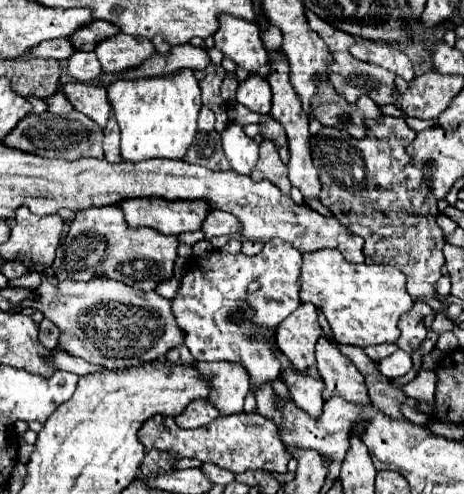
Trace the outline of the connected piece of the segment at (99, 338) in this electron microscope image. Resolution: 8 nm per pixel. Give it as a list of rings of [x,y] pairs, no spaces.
[[[46,277],[34,293],[38,297],[22,301],[12,313],[20,313],[26,307],[40,311],[60,329],[60,351],[82,357],[92,365],[102,365],[104,369],[128,369],[158,361],[164,359],[172,347],[184,343],[184,333],[174,321],[170,301],[156,291],[142,293],[140,289],[130,289],[130,285],[108,277],[94,277],[86,283]]]

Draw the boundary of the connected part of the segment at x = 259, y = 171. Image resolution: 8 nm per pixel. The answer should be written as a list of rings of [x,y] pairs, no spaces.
[[[264,139],[260,143],[260,159],[256,163],[256,167],[250,173],[252,181],[262,181],[268,179],[270,183],[274,183],[282,193],[290,193],[290,181],[288,181],[288,169],[282,163],[282,159],[278,157],[276,145],[270,139]]]

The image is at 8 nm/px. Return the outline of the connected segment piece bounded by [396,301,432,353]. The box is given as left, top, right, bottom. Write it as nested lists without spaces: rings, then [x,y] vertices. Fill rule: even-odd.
[[[416,301],[410,309],[410,313],[404,313],[402,315],[402,321],[398,323],[400,327],[400,337],[396,341],[398,349],[406,351],[406,353],[412,353],[414,349],[418,349],[418,345],[424,341],[426,337],[426,327],[424,327],[424,317],[430,315],[432,309],[422,303],[422,301]]]

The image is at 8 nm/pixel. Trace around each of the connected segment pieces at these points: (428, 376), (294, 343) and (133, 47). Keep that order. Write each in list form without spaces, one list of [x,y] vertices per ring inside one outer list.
[[[422,371],[418,377],[402,387],[402,391],[418,401],[434,403],[434,389],[436,389],[436,373],[434,371]]]
[[[304,303],[278,325],[276,343],[298,371],[306,371],[316,365],[314,347],[320,337],[322,327],[318,323],[318,311],[314,305]]]
[[[124,33],[110,37],[96,47],[96,55],[104,73],[122,73],[128,69],[136,69],[154,53],[156,47],[150,39]]]

